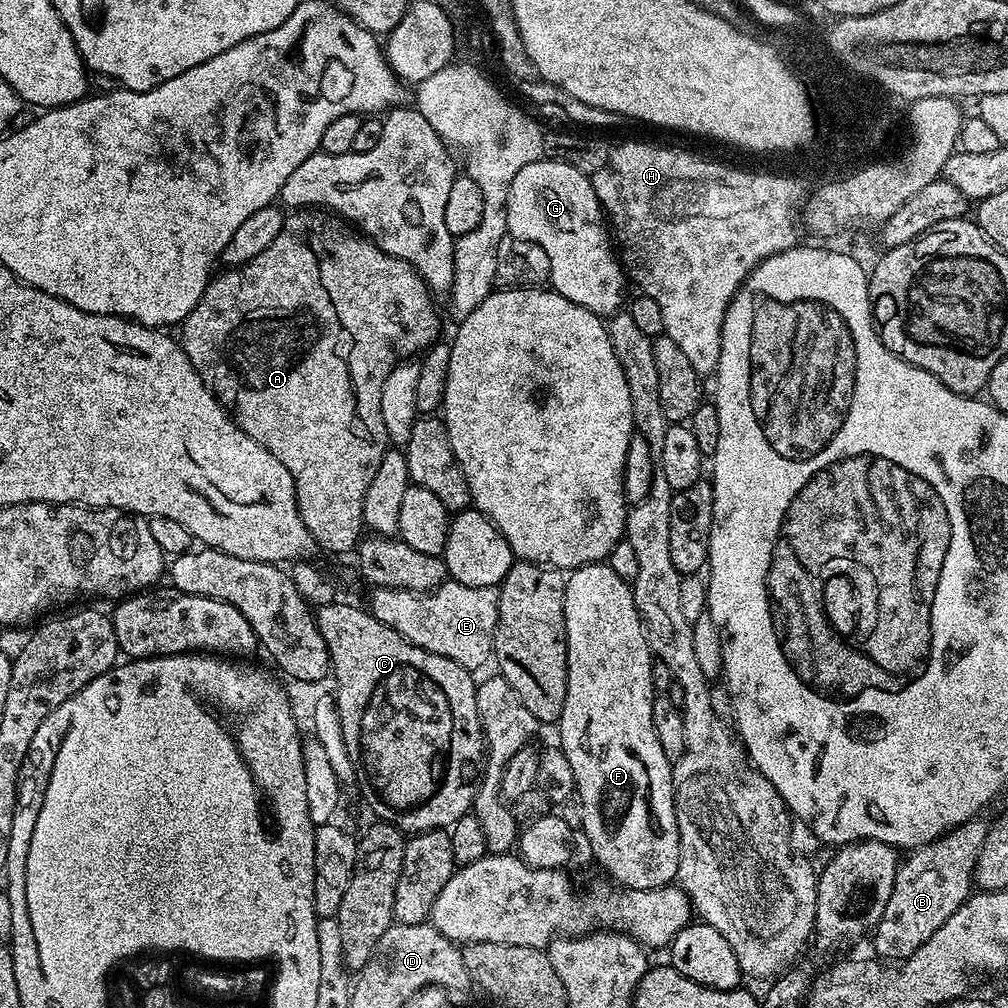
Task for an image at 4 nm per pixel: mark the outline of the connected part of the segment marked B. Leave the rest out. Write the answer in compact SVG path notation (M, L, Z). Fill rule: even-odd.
M973 818L945 832L934 842L913 849L903 857L896 870L890 902L871 937L875 955L884 962L899 962L910 958L962 906L974 888L976 860L990 827L984 818Z

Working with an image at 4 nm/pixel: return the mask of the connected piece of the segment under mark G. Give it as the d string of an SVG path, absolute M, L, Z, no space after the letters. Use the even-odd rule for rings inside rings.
M547 158L522 166L522 170L514 174L514 182L508 184L506 222L508 236L513 241L524 246L537 244L546 250L546 255L550 260L550 284L558 294L562 294L562 298L570 298L570 302L590 310L601 318L611 318L621 311L625 303L626 273L614 251L614 240L610 235L604 210L594 194L594 186L587 175L564 161Z

